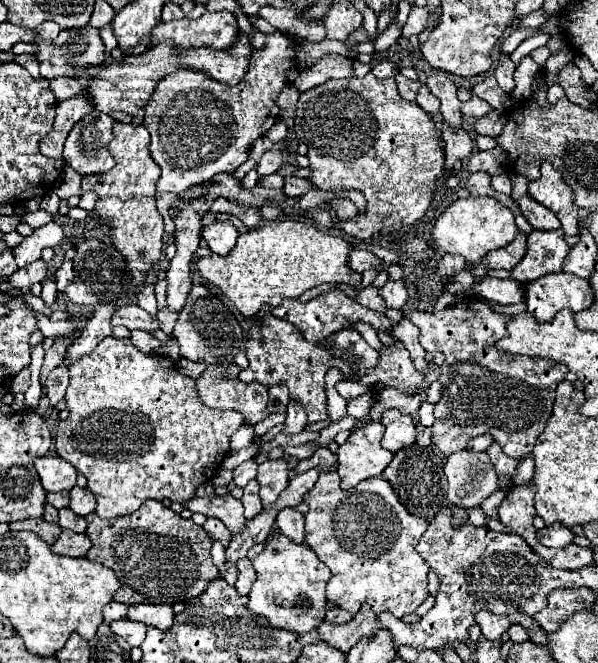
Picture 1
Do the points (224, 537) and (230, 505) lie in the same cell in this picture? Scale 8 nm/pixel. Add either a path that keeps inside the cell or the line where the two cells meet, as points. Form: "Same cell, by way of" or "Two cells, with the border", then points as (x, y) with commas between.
Two cells, with the border (207, 516), (218, 517), (219, 519), (221, 519), (221, 521), (223, 521), (223, 523), (229, 528), (229, 531), (233, 535)

